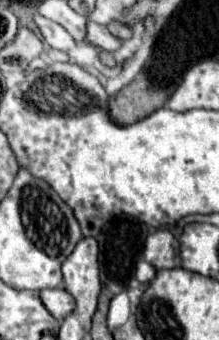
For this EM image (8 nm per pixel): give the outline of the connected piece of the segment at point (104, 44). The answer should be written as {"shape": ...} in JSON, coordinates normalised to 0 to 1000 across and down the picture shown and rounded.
{"shape":[[[416,59],[397,65],[397,118],[406,118],[416,129],[443,129],[443,135],[498,147],[498,153],[534,147],[534,141],[562,129],[553,112],[525,112],[525,106],[489,88],[489,76],[443,71],[443,65],[416,65]]]}

